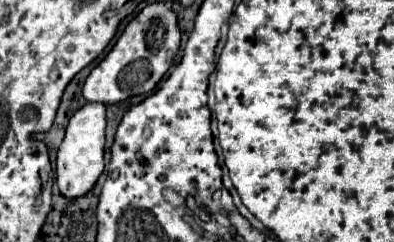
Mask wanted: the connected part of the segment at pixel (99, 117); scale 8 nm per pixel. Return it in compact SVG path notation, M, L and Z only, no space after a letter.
M85 103L77 109L67 125L65 139L57 153L57 185L59 191L71 199L85 195L97 181L103 171L103 149L105 149L105 105L103 103Z

